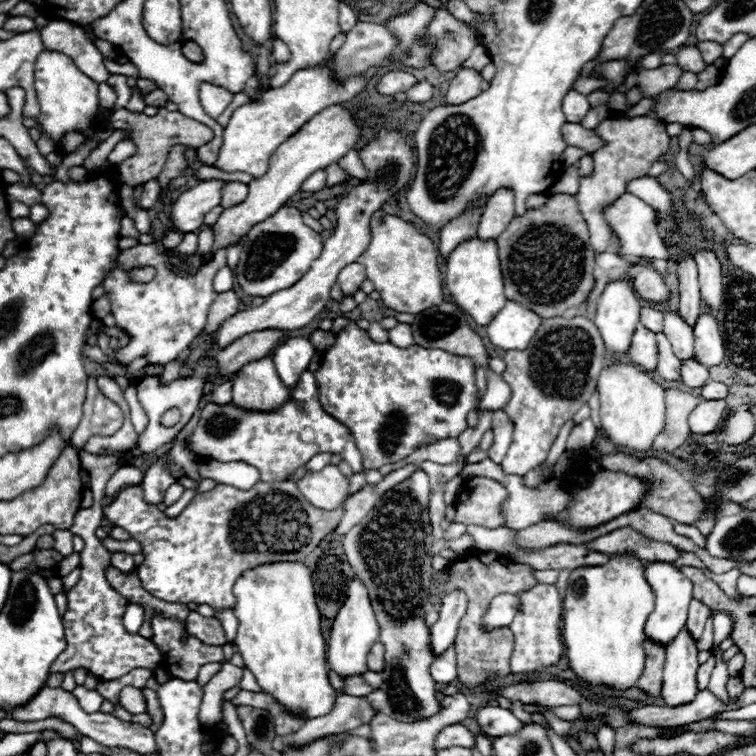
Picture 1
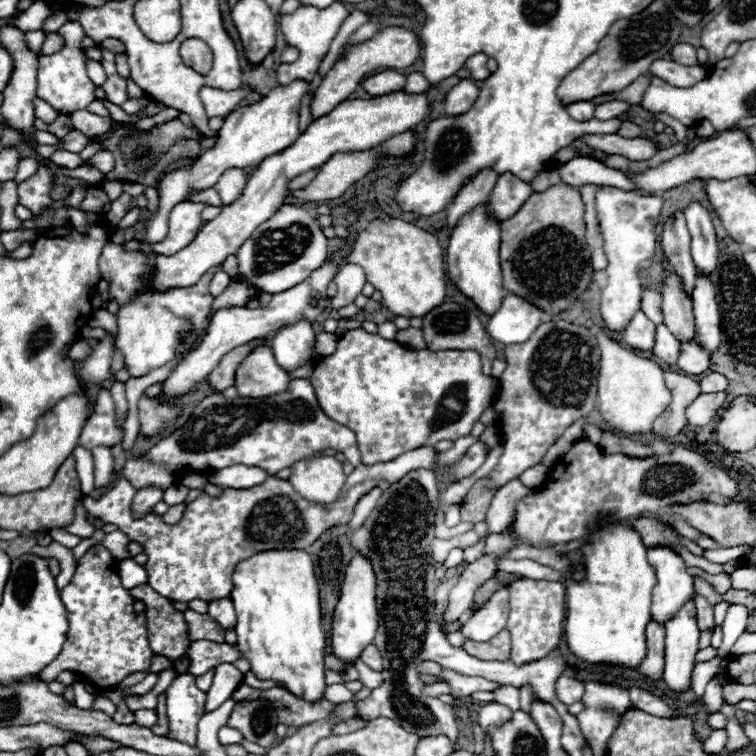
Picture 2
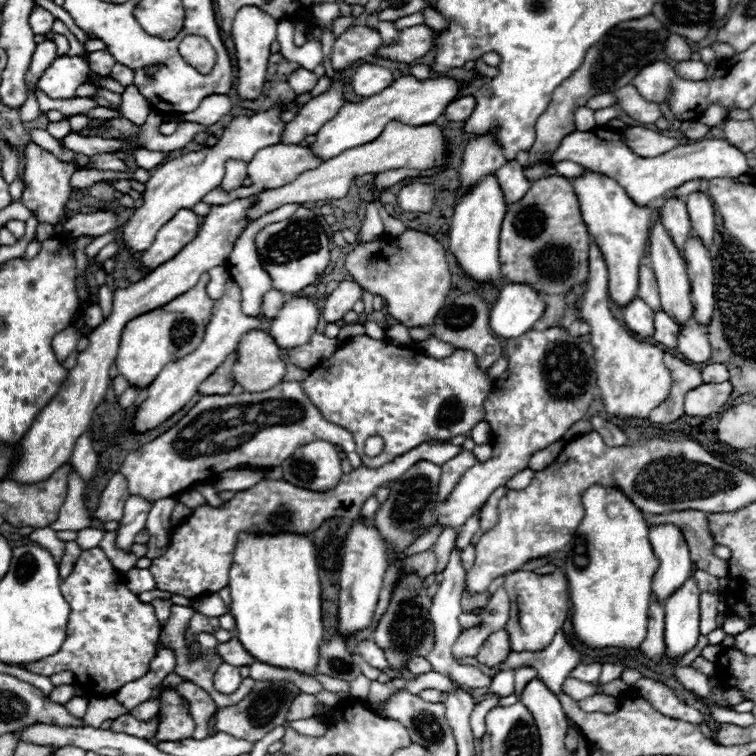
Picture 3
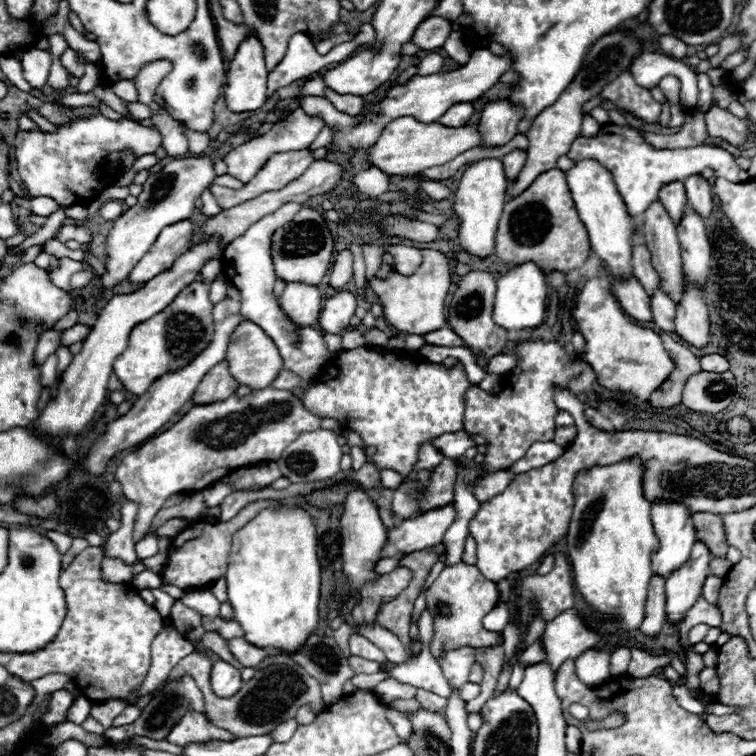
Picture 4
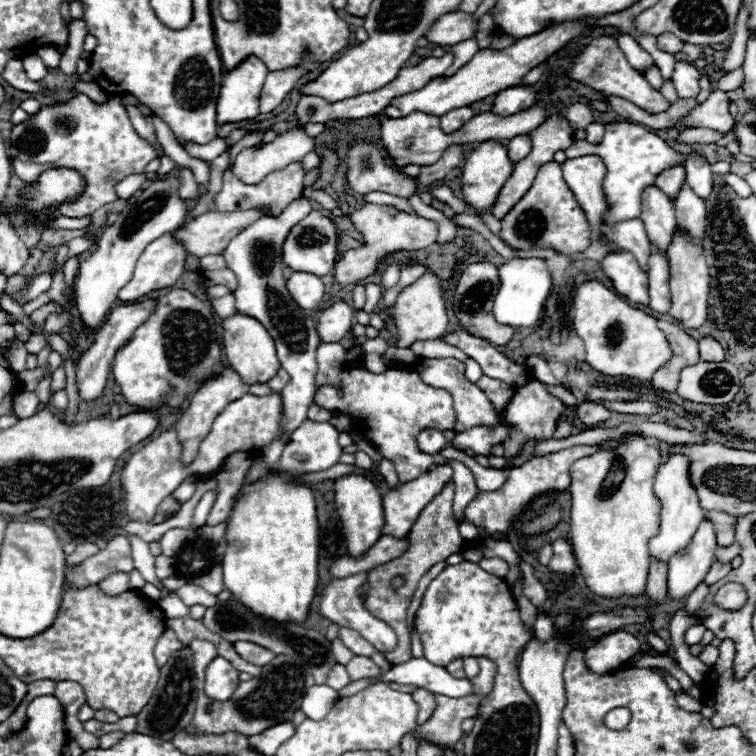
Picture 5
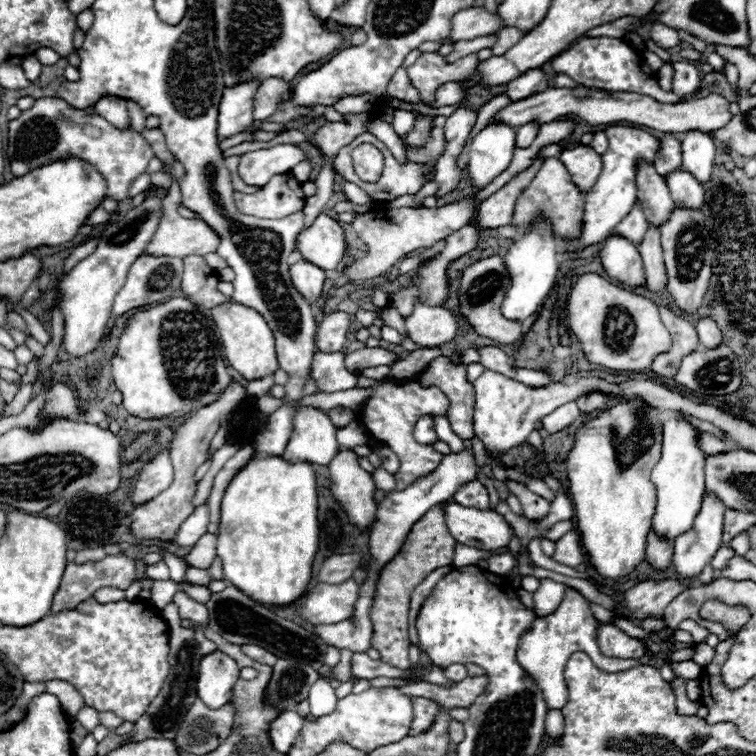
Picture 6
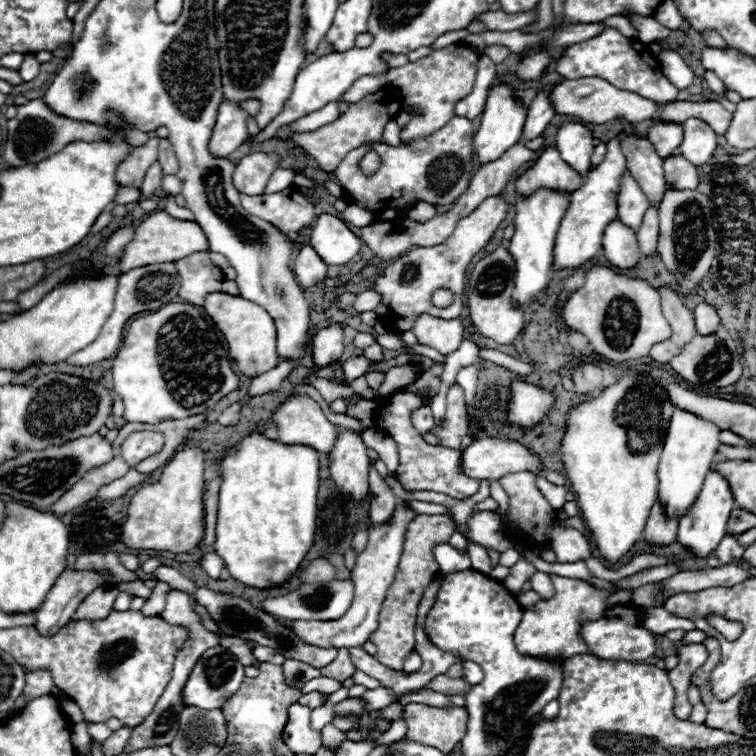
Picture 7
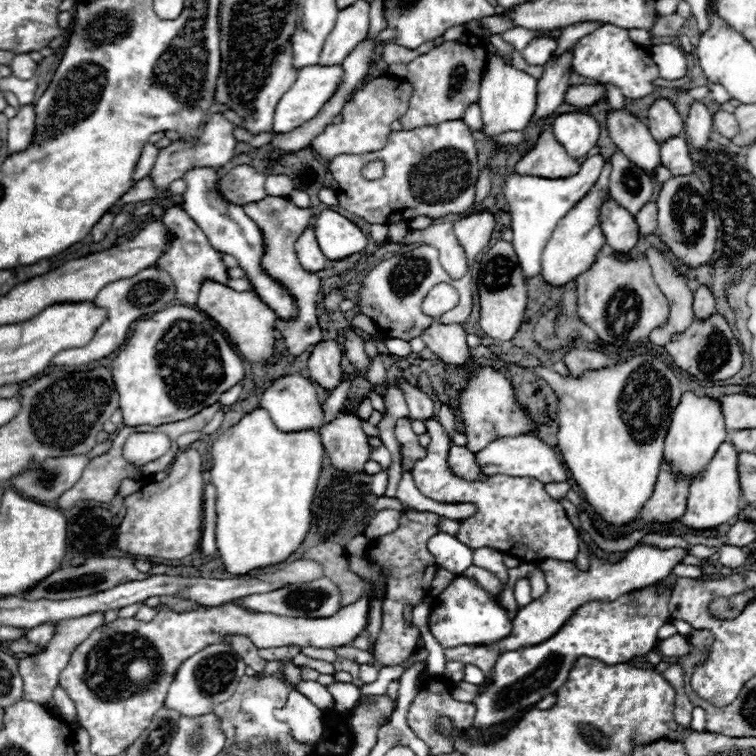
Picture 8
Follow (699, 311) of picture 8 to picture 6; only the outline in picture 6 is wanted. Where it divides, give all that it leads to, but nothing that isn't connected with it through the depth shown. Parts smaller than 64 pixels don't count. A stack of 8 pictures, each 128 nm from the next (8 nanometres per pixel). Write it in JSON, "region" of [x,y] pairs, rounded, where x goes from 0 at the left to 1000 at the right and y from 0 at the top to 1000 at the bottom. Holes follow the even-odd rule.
{"region":[[[939,421],[923,423],[921,437],[923,437],[926,458],[929,458],[931,463],[944,463],[944,460],[950,460],[950,458],[955,455],[955,439],[950,437],[950,431],[947,431]]]}

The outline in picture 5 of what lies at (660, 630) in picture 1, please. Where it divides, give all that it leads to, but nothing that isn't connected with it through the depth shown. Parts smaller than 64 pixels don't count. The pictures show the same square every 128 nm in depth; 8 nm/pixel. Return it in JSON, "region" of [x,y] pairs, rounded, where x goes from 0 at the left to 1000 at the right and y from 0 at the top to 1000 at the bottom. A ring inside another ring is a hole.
{"region":[[[892,601],[884,611],[873,614],[865,632],[865,653],[873,661],[873,698],[870,706],[860,712],[860,733],[873,743],[884,743],[897,728],[905,728],[913,720],[913,712],[918,709],[931,685],[931,675],[926,672],[921,648],[913,643],[910,635],[907,603]]]}

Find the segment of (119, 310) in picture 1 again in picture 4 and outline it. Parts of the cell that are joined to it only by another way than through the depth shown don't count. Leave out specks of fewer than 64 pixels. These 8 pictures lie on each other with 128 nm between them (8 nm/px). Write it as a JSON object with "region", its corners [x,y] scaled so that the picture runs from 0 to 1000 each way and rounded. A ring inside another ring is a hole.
{"region":[[[278,344],[267,354],[267,373],[254,373],[214,410],[193,426],[185,426],[172,439],[169,460],[151,476],[151,495],[159,500],[161,511],[177,521],[188,524],[198,513],[198,508],[225,489],[235,489],[246,484],[254,474],[265,468],[265,463],[278,455],[283,429],[280,429],[280,399],[275,397],[275,378],[294,357],[291,344]]]}

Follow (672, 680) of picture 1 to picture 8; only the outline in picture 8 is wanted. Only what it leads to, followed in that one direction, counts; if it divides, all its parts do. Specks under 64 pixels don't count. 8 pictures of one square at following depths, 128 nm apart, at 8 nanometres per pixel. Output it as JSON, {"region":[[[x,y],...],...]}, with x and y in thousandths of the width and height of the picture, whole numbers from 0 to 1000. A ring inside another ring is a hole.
{"region":[[[958,585],[950,593],[950,601],[942,606],[939,619],[934,619],[934,627],[923,638],[915,638],[913,653],[910,653],[910,669],[907,680],[902,683],[902,693],[913,701],[950,701],[958,693],[968,690],[976,680],[976,598],[968,593],[968,587]]]}

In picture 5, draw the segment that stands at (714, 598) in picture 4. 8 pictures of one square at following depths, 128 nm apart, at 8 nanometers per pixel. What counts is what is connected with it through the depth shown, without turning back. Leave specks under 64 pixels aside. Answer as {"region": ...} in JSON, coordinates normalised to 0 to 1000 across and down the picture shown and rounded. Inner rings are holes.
{"region":[[[944,743],[944,749],[939,751],[939,757],[934,759],[931,770],[934,770],[937,775],[942,775],[942,772],[944,772],[944,770],[950,770],[952,765],[958,765],[966,754],[968,754],[968,751],[966,751],[966,746],[952,746],[952,743]]]}

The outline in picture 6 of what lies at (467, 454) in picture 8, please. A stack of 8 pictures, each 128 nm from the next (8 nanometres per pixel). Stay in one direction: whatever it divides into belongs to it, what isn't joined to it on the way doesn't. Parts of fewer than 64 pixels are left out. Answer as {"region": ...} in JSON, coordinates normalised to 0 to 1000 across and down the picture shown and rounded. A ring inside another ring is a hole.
{"region":[[[474,497],[471,513],[492,513],[492,521],[484,526],[479,534],[479,542],[474,545],[476,561],[508,590],[513,590],[526,606],[529,606],[529,619],[521,627],[524,632],[524,648],[534,648],[545,638],[550,638],[558,627],[569,627],[579,611],[587,606],[579,601],[571,590],[558,590],[548,582],[545,569],[548,561],[553,558],[557,550],[590,549],[594,538],[594,530],[579,513],[558,513],[548,503],[537,505],[505,505],[505,503],[492,503],[484,497]],[[619,638],[608,643],[608,648],[601,653],[601,661],[616,672],[646,675],[646,651],[635,638]]]}

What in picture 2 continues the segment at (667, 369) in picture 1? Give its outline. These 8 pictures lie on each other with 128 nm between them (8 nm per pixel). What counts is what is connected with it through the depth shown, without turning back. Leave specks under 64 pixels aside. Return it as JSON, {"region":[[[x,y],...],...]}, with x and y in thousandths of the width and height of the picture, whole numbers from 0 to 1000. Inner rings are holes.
{"region":[[[876,429],[876,431],[868,431],[868,455],[865,455],[865,471],[884,481],[884,484],[892,484],[897,479],[897,471],[894,466],[899,466],[899,452],[886,442],[886,437]]]}

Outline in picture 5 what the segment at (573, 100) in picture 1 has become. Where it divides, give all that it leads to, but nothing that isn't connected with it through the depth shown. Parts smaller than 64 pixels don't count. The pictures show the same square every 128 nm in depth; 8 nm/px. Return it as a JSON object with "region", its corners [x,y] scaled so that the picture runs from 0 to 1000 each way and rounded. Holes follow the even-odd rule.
{"region":[[[791,161],[778,164],[772,172],[775,172],[775,185],[780,185],[783,190],[791,190],[799,180],[799,164],[791,164]]]}

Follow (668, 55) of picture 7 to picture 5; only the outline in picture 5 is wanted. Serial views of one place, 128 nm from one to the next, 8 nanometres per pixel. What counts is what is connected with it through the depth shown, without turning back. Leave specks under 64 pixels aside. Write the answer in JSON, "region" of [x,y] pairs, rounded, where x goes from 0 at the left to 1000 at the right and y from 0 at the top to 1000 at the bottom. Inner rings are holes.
{"region":[[[894,82],[892,114],[899,130],[918,130],[918,87],[913,82]]]}

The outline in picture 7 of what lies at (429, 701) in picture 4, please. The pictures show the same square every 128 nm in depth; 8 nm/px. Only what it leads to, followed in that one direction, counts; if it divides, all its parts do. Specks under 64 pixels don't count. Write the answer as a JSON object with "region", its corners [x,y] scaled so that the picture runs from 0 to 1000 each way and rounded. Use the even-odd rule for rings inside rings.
{"region":[[[545,929],[537,934],[537,958],[537,976],[593,997],[616,974],[619,944],[616,937],[608,934],[587,939]]]}

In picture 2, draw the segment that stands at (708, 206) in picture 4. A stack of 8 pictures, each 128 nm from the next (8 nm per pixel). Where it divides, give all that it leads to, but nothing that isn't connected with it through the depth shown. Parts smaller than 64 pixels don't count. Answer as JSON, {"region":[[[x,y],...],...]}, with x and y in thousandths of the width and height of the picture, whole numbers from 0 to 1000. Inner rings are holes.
{"region":[[[918,267],[905,278],[910,307],[915,312],[915,341],[931,365],[942,365],[950,349],[950,320],[939,280]]]}

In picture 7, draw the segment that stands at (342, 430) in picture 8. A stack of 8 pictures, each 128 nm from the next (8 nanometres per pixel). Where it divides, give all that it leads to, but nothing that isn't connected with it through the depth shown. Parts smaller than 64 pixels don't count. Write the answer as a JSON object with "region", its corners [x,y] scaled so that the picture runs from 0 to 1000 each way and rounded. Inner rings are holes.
{"region":[[[458,569],[444,579],[442,595],[437,598],[437,632],[442,635],[444,646],[450,646],[460,659],[468,664],[479,664],[487,659],[487,616],[489,606],[484,601],[484,590],[476,579],[476,574]]]}

